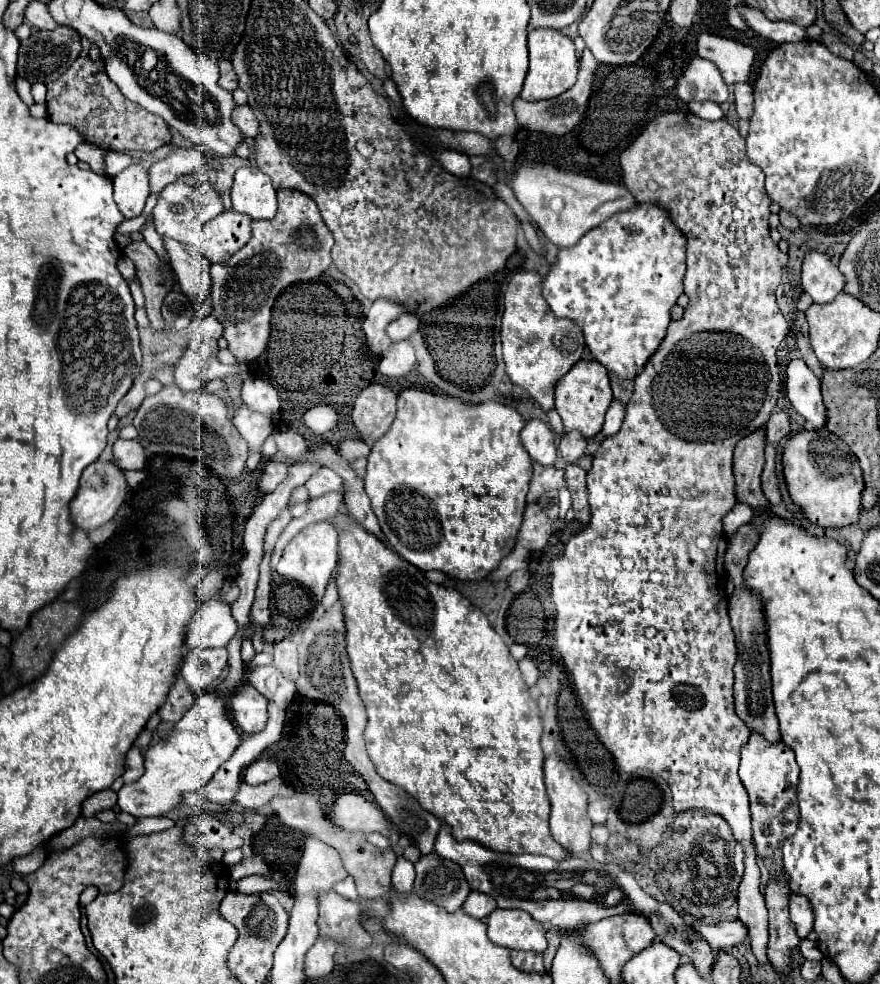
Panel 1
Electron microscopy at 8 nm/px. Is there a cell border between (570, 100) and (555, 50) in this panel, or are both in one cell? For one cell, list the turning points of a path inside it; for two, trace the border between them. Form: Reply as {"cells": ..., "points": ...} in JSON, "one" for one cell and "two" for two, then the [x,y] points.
{"cells":"two","points":[[520,96],[527,101],[534,102],[554,99],[571,89],[576,83]]}

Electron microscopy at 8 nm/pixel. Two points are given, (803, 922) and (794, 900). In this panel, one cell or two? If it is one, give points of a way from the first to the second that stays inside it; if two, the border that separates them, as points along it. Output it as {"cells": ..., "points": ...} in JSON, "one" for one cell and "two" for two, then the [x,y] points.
{"cells":"one","points":[[798,914]]}

